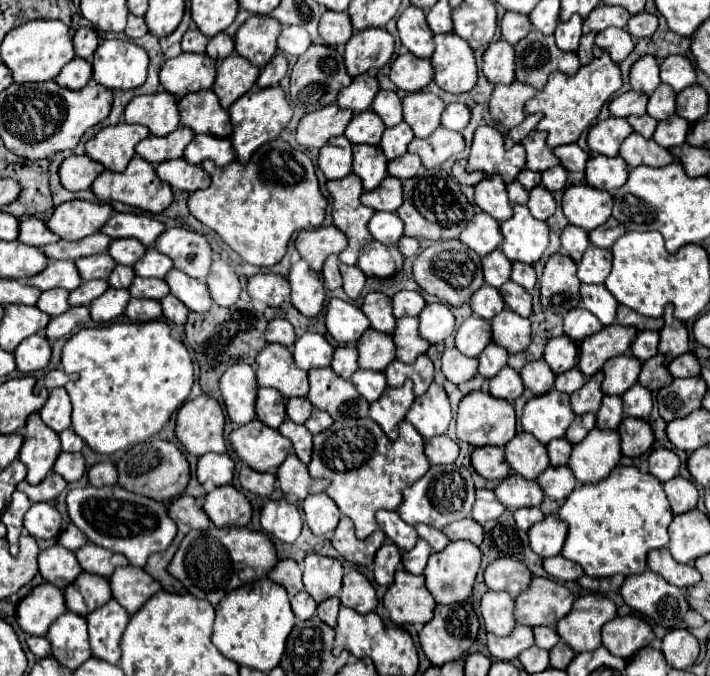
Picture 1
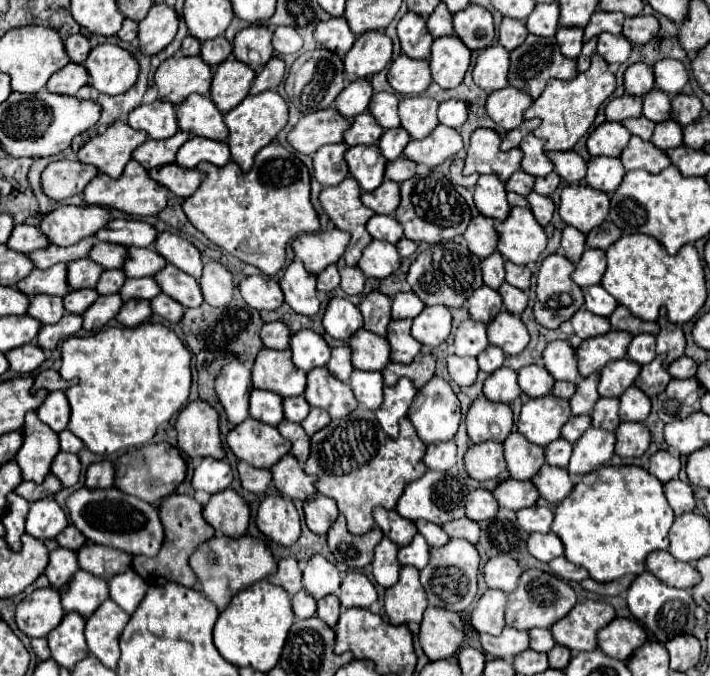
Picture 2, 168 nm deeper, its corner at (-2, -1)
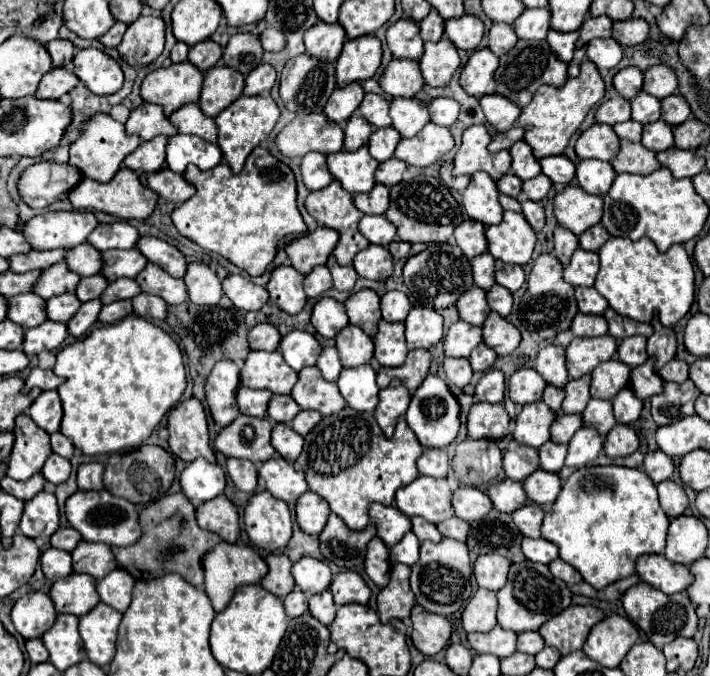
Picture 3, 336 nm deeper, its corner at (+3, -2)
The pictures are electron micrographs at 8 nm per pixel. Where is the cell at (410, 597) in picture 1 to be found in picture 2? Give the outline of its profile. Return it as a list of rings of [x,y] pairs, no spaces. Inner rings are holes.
[[[403,566],[399,582],[385,592],[385,614],[391,624],[421,622],[427,608],[425,590],[419,582],[419,570]]]

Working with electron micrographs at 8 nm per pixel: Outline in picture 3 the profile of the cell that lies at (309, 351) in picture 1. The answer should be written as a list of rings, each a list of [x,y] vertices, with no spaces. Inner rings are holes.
[[[298,329],[290,331],[286,337],[282,337],[278,349],[280,349],[284,361],[294,371],[300,371],[302,367],[308,367],[308,365],[316,365],[318,355],[322,351],[322,347],[314,335],[310,335],[306,331],[298,331]]]

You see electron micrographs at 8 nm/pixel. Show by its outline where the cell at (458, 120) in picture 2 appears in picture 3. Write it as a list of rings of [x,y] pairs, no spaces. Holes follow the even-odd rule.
[[[438,97],[428,103],[430,121],[442,127],[450,127],[458,119],[458,103],[448,97]]]

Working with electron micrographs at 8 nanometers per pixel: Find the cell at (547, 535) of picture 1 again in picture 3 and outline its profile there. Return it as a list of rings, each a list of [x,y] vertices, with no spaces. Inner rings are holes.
[[[524,537],[522,541],[522,553],[530,559],[530,561],[536,561],[536,563],[544,563],[548,565],[552,559],[558,557],[558,547],[546,539],[528,539]]]

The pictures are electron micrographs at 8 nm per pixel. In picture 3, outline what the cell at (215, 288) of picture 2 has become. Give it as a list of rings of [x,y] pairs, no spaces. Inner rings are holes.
[[[190,263],[184,275],[184,283],[188,289],[188,299],[196,305],[212,305],[222,297],[222,285],[216,273],[204,263]]]

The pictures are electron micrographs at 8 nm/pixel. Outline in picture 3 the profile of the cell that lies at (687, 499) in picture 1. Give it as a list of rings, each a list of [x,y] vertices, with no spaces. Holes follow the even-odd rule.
[[[662,481],[656,487],[660,497],[660,507],[664,509],[668,519],[674,519],[688,509],[688,497],[680,485],[676,485],[674,481]]]

